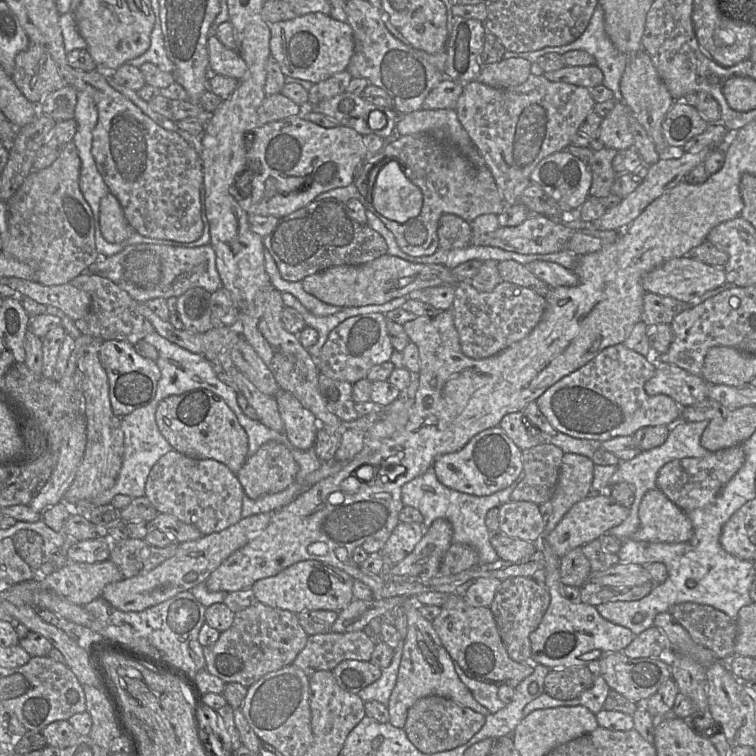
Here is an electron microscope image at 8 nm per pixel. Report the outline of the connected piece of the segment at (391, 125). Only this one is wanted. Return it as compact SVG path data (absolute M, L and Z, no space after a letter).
M346 91L311 105L311 109L336 120L342 126L354 129L362 136L376 134L383 139L393 133L399 117L392 108L376 106Z

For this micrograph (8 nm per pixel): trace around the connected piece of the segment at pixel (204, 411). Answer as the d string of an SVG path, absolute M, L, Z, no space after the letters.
M196 389L162 400L156 411L156 422L164 438L175 451L193 458L213 459L225 464L235 474L248 458L248 435L225 400L207 389Z

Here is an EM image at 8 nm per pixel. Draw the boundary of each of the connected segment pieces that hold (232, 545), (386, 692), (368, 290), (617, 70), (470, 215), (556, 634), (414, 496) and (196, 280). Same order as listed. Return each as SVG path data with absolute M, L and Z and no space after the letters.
M272 513L248 516L220 532L203 535L197 540L178 543L178 549L173 557L147 573L106 585L101 597L121 611L139 612L165 602L181 592L191 591L198 584L205 582L232 553L263 531L268 526Z
M395 648L390 665L382 669L381 677L358 692L358 696L364 701L378 701L387 706L391 693L396 685L398 671L402 657L402 649Z
M389 254L362 265L333 266L309 275L301 281L306 292L327 304L340 307L384 304L395 298L407 296L415 290L440 285L456 285L459 282L461 281L457 281L451 269L442 264L412 263Z
M598 4L593 12L593 15L589 21L589 24L584 31L584 33L574 42L570 44L566 44L563 46L555 46L555 47L545 47L540 50L531 51L531 52L510 52L505 51L503 55L503 59L509 59L509 58L523 58L531 63L531 74L533 75L543 75L545 71L541 69L535 61L548 53L557 53L557 54L565 54L568 51L571 50L583 50L591 54L595 59L595 65L602 71L603 73L603 85L607 87L612 93L613 93L613 100L614 102L622 102L622 95L620 91L620 80L623 75L623 72L625 70L625 67L627 65L629 56L621 53L611 42L609 37L607 36L605 32L604 27L604 12L602 7Z
M428 134L399 136L380 152L368 156L365 160L365 166L367 166L368 163L372 164L381 159L383 155L387 158L395 158L395 160L400 163L406 177L421 189L423 194L423 207L421 213L419 216L412 218L405 223L398 223L382 216L374 208L372 201L369 202L362 194L360 201L366 209L370 209L379 219L382 220L385 226L393 233L400 249L408 255L430 256L439 249L437 230L439 220L444 214L454 214L470 223L476 217L484 214L499 215L507 207L507 204L487 165L475 166L452 144L441 143Z
M545 541L539 543L545 560L544 585L550 594L550 604L538 627L530 634L532 663L550 669L587 666L595 669L596 662L611 652L623 652L636 635L628 628L603 618L595 606L573 603L561 594L560 558Z
M433 467L424 474L405 483L401 488L401 500L404 506L418 509L423 516L422 526L428 528L435 519L443 518L452 527L452 543L461 543L472 546L478 553L479 563L488 564L499 559L490 543L491 532L485 524L487 512L494 507L500 507L510 500L511 493L516 485L523 479L524 470L519 477L507 488L490 495L476 496L448 488L437 479Z
M156 244L130 245L115 255L100 257L87 272L110 279L139 303L155 298L178 298L195 287L210 293L223 287L216 267L216 253L211 244L193 248Z

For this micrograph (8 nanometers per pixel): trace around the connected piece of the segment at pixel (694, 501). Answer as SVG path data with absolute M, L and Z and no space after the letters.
M742 445L711 452L710 455L701 458L674 459L663 465L658 472L657 488L685 513L711 504L745 462Z

